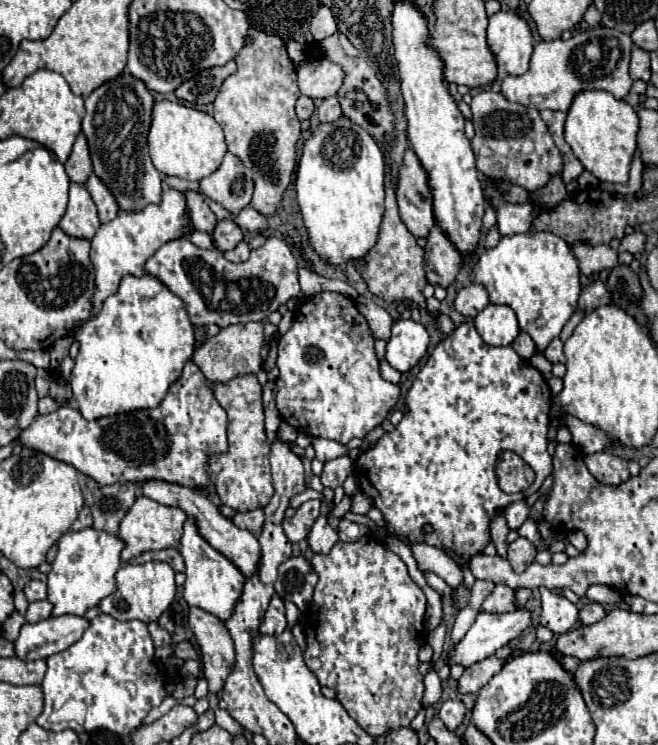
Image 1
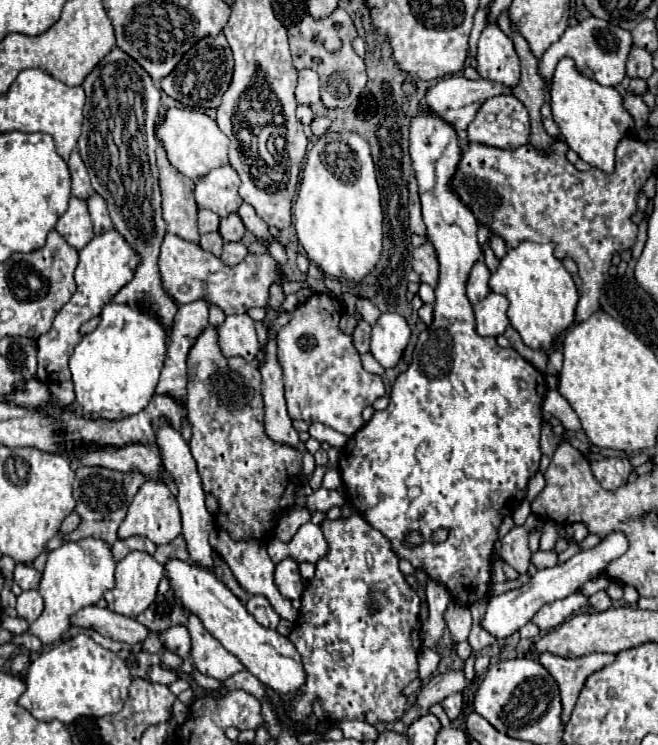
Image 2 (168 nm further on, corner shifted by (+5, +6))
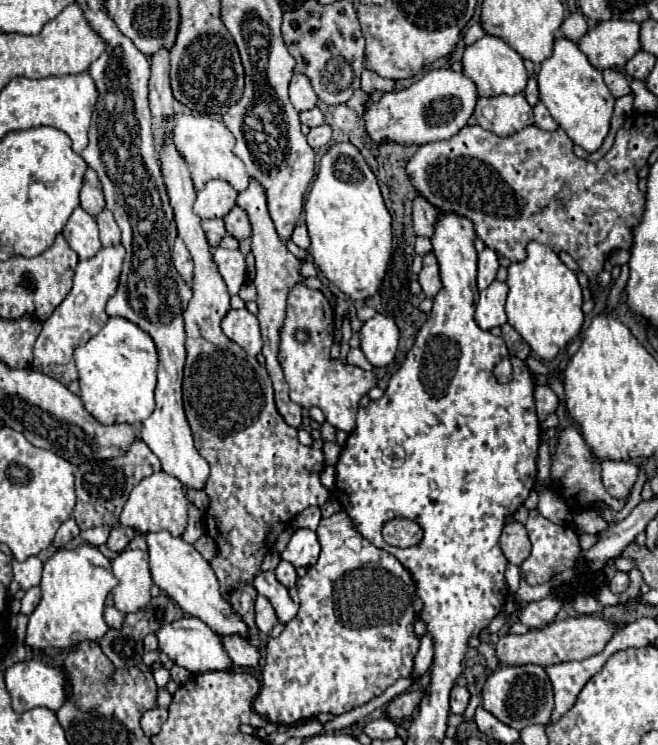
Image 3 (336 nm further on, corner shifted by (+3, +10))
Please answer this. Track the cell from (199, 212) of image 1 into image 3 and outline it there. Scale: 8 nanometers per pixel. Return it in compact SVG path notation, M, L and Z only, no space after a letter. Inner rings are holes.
M203 220L203 230L207 234L207 240L209 244L215 248L219 246L221 238L225 236L225 226L223 226L223 220Z

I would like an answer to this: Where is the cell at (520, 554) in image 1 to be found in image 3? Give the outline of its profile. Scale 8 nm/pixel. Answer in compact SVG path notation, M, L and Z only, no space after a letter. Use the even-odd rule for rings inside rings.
M513 520L503 528L501 550L503 550L505 558L515 566L521 566L521 562L527 560L527 556L531 552L531 542L529 542L529 536L527 536L527 530L523 524Z

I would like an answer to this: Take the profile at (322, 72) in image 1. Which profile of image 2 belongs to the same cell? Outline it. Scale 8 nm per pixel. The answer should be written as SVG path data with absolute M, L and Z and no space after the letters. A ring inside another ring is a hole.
M299 70L297 79L297 90L295 90L295 98L299 104L317 104L321 100L319 94L319 74L315 70Z

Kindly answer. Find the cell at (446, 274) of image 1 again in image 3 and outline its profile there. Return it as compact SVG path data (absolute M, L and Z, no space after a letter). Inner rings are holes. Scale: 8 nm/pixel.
M433 252L423 256L423 270L419 272L419 284L427 298L433 298L441 290L441 278L439 278L439 264Z

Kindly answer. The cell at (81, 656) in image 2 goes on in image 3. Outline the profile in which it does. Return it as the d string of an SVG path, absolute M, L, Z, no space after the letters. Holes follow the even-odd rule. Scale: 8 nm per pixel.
M25 660L5 668L3 678L15 712L25 712L37 706L57 712L67 700L67 674L63 668L53 668L39 660Z

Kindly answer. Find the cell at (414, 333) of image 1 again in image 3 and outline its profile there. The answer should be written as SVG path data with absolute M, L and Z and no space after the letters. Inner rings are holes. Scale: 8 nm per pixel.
M375 314L363 324L359 338L359 348L373 366L387 366L393 362L399 342L399 330L391 318Z

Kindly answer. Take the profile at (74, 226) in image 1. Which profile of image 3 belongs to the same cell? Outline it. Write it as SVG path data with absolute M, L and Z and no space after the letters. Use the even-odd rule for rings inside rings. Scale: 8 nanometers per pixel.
M77 208L71 214L63 230L63 236L67 244L77 252L79 260L87 260L89 256L95 256L97 248L101 248L97 220L91 214L87 214L83 208Z

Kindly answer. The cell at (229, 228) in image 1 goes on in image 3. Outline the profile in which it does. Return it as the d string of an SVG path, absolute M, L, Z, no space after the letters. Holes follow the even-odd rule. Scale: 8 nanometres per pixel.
M233 206L233 210L223 218L227 234L231 234L237 240L243 240L247 236L251 236L251 224L249 218L245 216L245 212L239 206Z

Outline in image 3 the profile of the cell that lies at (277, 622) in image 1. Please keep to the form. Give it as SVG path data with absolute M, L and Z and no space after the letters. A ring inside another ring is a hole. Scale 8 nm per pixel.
M257 596L257 600L255 600L255 624L257 624L261 638L267 638L277 622L279 620L277 620L277 614L275 614L271 602L265 596Z

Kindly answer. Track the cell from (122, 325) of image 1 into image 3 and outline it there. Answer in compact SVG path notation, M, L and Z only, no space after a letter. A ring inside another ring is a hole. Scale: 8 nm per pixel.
M109 318L105 328L75 350L81 400L87 412L101 424L137 424L155 408L157 350L147 332L125 318Z

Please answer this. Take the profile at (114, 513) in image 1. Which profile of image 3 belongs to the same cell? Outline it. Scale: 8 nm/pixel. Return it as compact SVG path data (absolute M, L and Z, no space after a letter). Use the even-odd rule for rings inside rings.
M135 438L123 456L91 462L91 464L89 462L81 464L75 472L77 504L71 516L77 520L77 526L81 530L89 530L95 526L105 526L105 524L115 526L133 486L137 486L145 476L151 476L153 472L159 472L159 470L161 470L161 462L141 438Z

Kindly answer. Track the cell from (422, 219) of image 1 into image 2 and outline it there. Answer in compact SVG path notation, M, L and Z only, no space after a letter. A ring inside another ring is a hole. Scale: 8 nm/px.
M415 176L409 178L409 230L419 236L425 236L425 232L427 232L423 216L421 216L421 204L419 204Z

